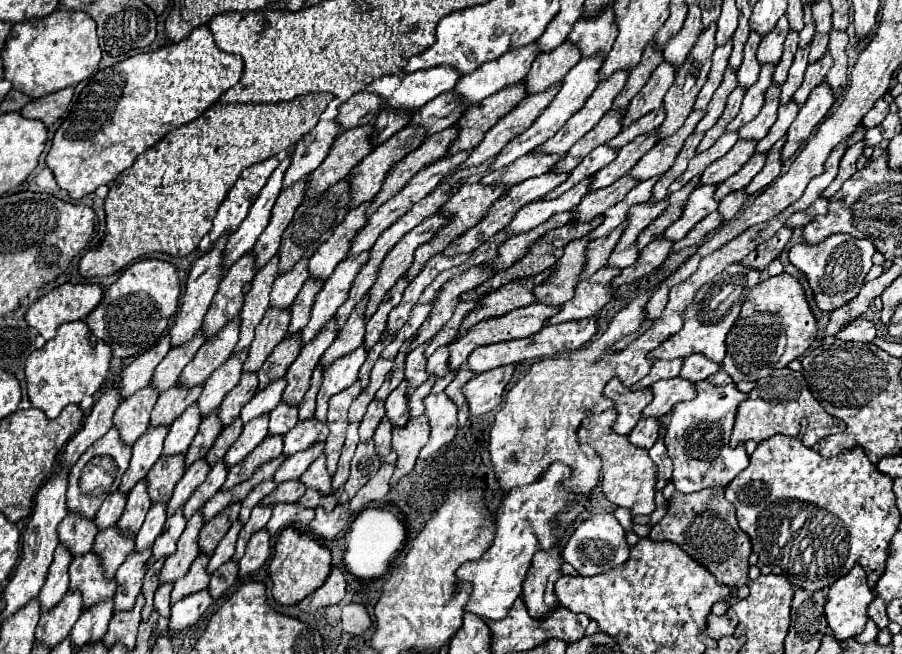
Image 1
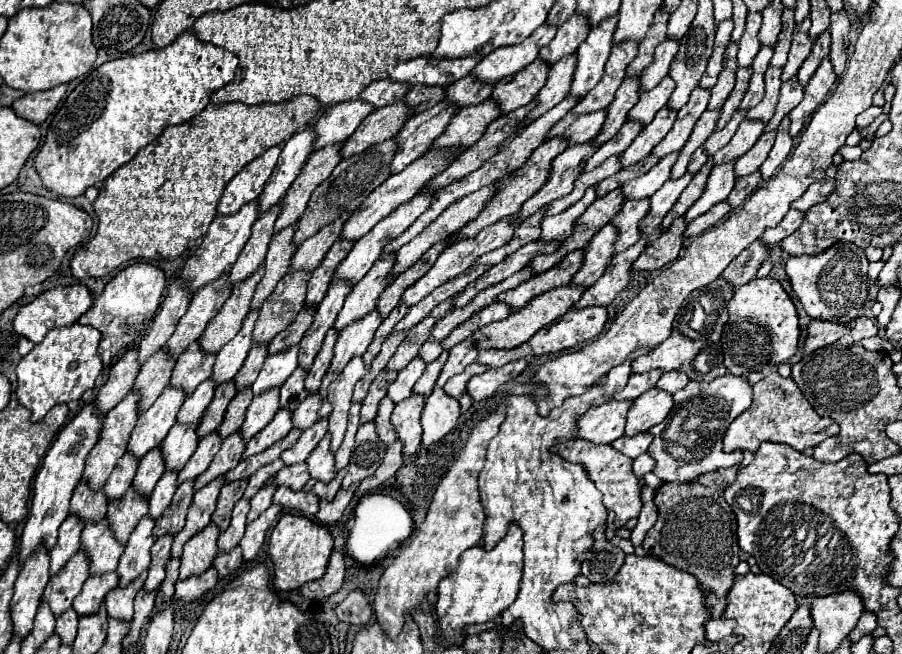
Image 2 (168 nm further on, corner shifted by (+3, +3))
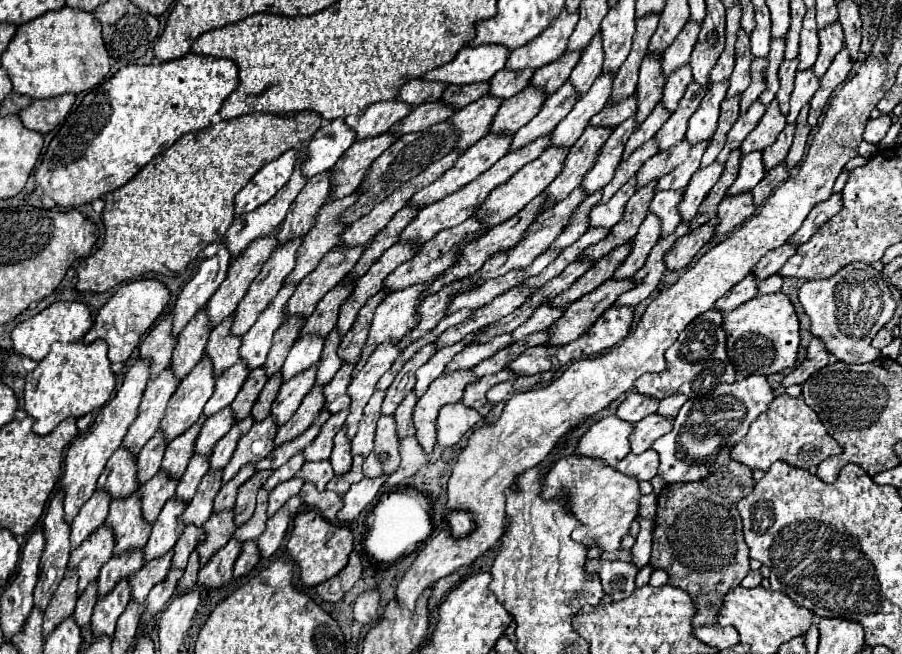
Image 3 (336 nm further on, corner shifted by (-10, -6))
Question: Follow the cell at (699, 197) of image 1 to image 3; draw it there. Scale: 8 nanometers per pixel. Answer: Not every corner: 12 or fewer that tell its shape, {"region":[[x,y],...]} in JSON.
{"region":[[761,152],[745,154],[727,194],[753,190],[765,176]]}

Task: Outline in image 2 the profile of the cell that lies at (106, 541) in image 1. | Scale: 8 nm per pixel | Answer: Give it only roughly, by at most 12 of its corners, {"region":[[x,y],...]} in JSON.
{"region":[[130,489],[108,505],[106,523],[126,545],[138,521],[148,513],[144,497]]}

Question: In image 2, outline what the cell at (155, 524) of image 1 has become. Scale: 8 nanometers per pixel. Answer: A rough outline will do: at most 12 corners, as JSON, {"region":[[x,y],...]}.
{"region":[[164,473],[148,499],[148,517],[156,521],[172,501],[176,473]]}

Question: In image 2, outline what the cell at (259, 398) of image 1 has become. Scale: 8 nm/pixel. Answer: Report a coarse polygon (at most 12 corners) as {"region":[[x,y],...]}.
{"region":[[298,347],[266,357],[254,395],[280,387],[298,367]]}

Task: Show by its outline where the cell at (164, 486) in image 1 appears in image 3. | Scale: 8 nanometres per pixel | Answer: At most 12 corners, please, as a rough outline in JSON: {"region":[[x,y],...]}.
{"region":[[231,406],[209,416],[195,452],[211,456],[217,440],[235,424]]}

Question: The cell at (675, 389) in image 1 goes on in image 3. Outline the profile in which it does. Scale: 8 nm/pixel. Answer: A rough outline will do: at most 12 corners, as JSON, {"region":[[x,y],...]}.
{"region":[[643,418],[629,436],[631,452],[649,450],[667,434],[673,420]]}

